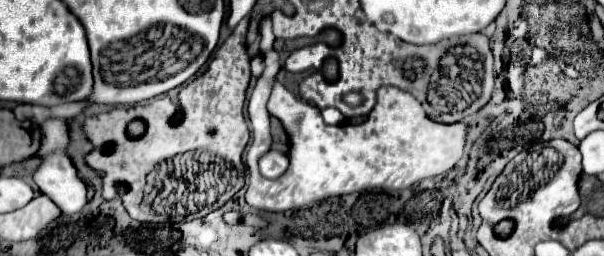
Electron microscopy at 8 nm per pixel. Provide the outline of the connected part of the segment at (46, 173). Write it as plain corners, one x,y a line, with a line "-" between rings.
42,138
42,146
38,150
38,156
42,158
42,166
34,172
34,182
38,184
40,192
44,192
50,200
56,202
62,214
76,214
86,204
86,184
78,178
74,164
66,156
66,146
68,146
68,138

